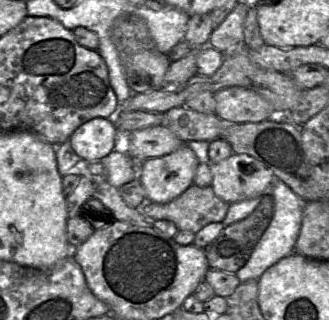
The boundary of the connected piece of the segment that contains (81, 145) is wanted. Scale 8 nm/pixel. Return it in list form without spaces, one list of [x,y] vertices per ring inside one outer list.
[[[94,118],[78,127],[68,139],[83,163],[100,161],[119,145],[119,132],[113,120]]]

